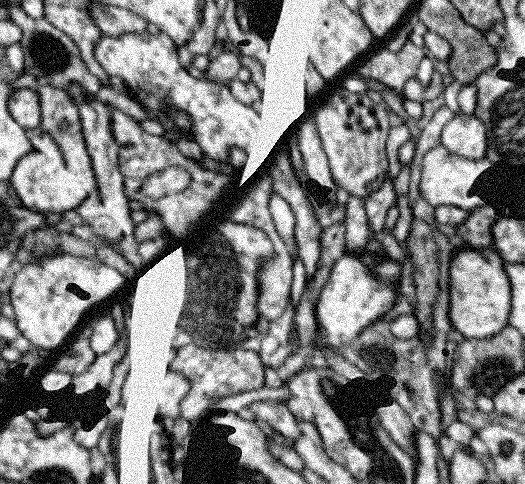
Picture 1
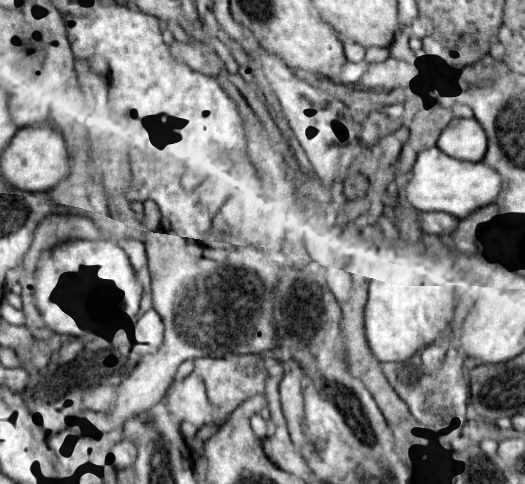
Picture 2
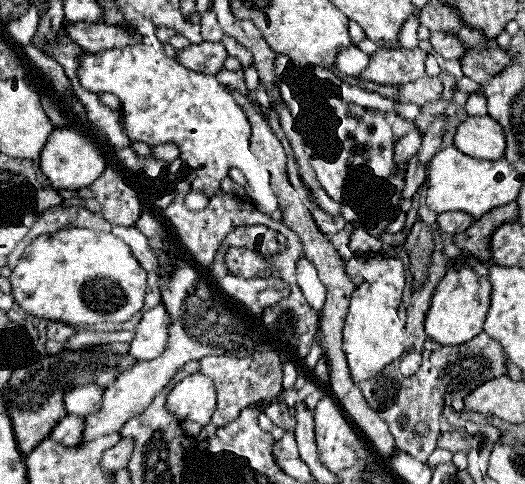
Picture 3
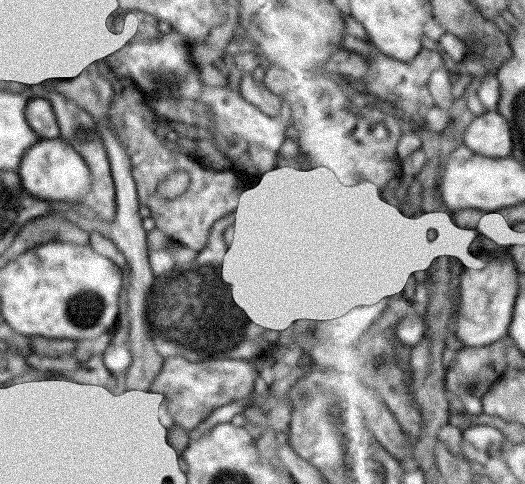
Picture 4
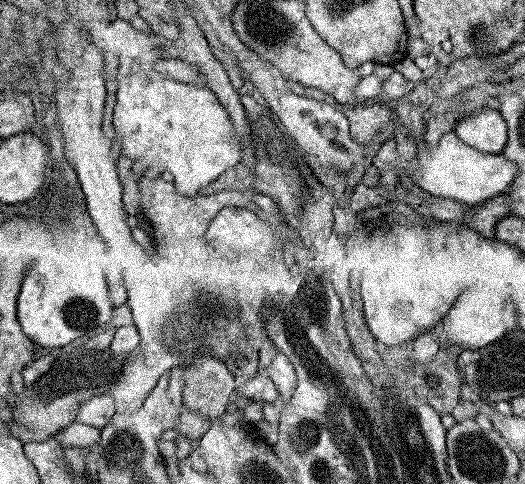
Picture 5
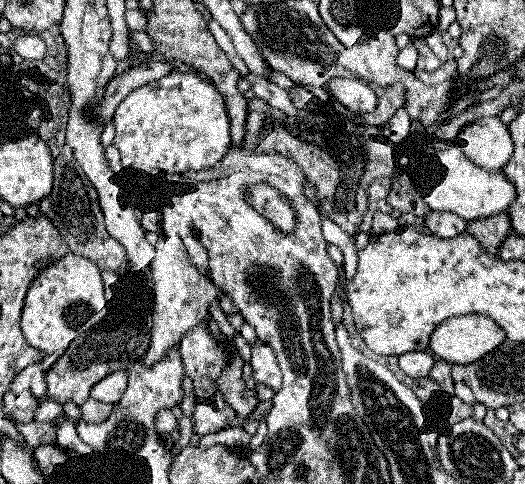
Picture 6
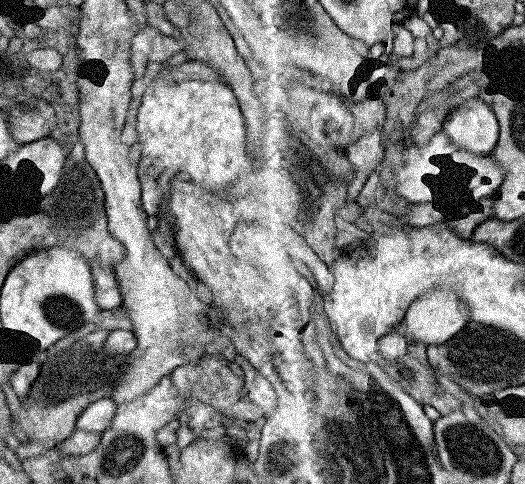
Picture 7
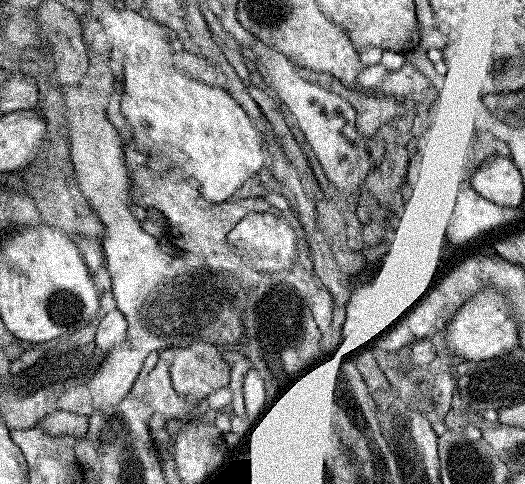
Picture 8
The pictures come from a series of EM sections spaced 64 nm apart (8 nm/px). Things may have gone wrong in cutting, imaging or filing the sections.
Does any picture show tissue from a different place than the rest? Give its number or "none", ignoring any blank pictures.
none

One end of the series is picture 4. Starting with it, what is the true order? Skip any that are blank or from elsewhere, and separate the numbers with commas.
4, 1, 3, 2, 8, 5, 7, 6

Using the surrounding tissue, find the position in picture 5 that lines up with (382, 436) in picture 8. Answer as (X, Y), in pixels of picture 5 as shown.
(387, 434)

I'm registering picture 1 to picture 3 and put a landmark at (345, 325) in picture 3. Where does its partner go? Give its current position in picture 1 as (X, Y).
(322, 290)

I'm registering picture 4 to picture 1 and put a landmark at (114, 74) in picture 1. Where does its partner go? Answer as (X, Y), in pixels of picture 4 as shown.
(124, 76)

